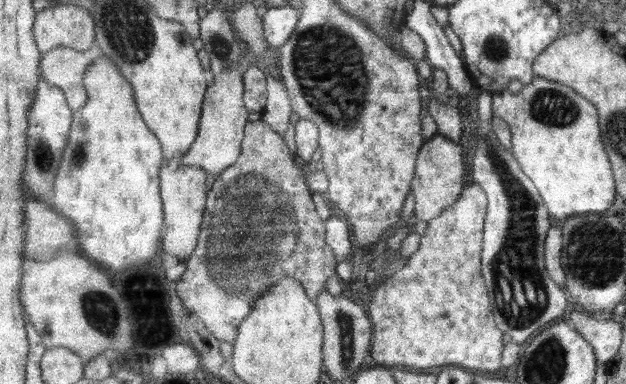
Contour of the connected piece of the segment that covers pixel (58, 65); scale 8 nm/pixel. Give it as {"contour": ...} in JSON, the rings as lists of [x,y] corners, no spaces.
{"contour":[[[59,47],[44,53],[41,59],[41,72],[50,84],[63,89],[70,108],[76,112],[88,100],[87,85],[84,79],[87,70],[98,59],[98,52],[80,52],[72,48]]]}

